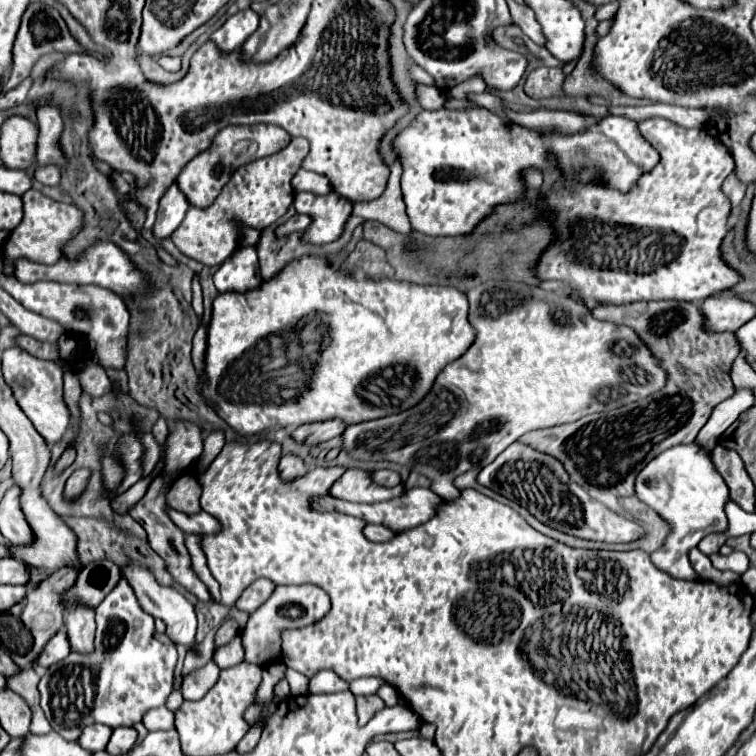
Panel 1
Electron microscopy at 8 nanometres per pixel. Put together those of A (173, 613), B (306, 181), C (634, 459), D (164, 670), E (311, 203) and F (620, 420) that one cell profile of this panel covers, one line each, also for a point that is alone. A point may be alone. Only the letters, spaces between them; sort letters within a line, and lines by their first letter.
A
B
C F
D
E

